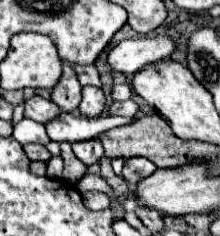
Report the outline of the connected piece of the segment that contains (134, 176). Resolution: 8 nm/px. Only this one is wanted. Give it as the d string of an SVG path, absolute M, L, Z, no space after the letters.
M130 158L130 162L124 162L124 170L122 170L122 178L128 184L138 184L142 178L148 178L150 174L154 174L156 166L146 162L144 158Z

